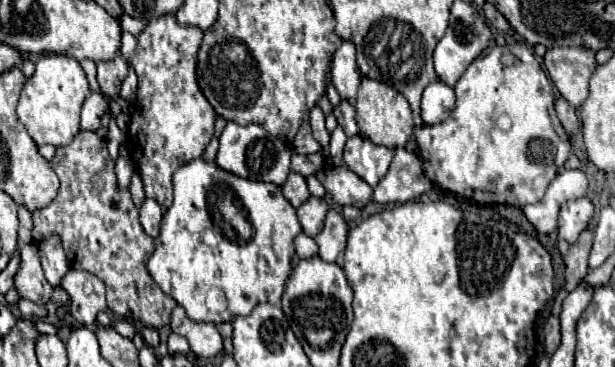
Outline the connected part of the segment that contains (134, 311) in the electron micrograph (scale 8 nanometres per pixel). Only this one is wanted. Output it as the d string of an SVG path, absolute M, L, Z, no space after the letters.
M80 131L70 145L56 149L50 167L60 179L60 189L50 205L32 211L32 239L38 243L58 235L68 265L90 271L104 281L108 309L118 317L142 321L156 329L168 325L176 301L164 295L146 271L154 239L144 233L138 221L138 209L132 203L130 189L118 187L106 139L92 131Z

